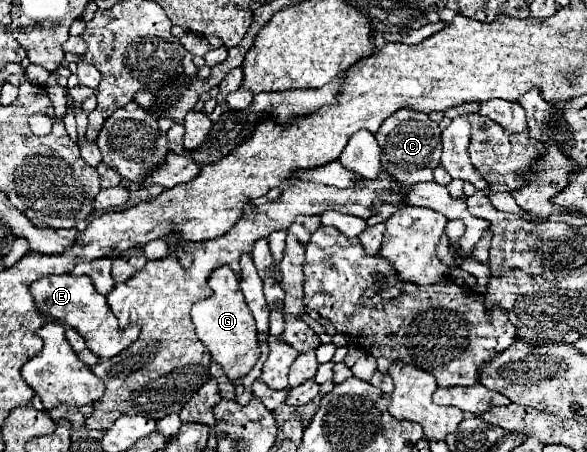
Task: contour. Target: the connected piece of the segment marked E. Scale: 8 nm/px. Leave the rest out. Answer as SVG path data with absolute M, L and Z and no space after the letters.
M68 273L48 275L48 277L42 277L36 283L32 283L30 293L32 293L38 309L44 315L64 321L68 327L76 329L86 339L90 351L94 351L102 359L122 353L126 347L130 347L138 339L140 327L130 325L126 329L120 329L114 313L110 311L110 305L106 303L106 297L94 289L94 285L90 283L88 277L74 277Z

